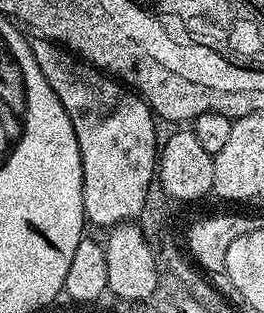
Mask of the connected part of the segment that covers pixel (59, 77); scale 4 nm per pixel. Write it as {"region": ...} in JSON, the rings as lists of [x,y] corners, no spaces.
{"region":[[[37,36],[31,40],[31,47],[40,73],[64,105],[64,113],[68,113],[76,133],[76,145],[80,145],[87,220],[103,229],[137,220],[148,187],[155,182],[160,154],[160,138],[150,104],[137,91],[50,39]]]}

